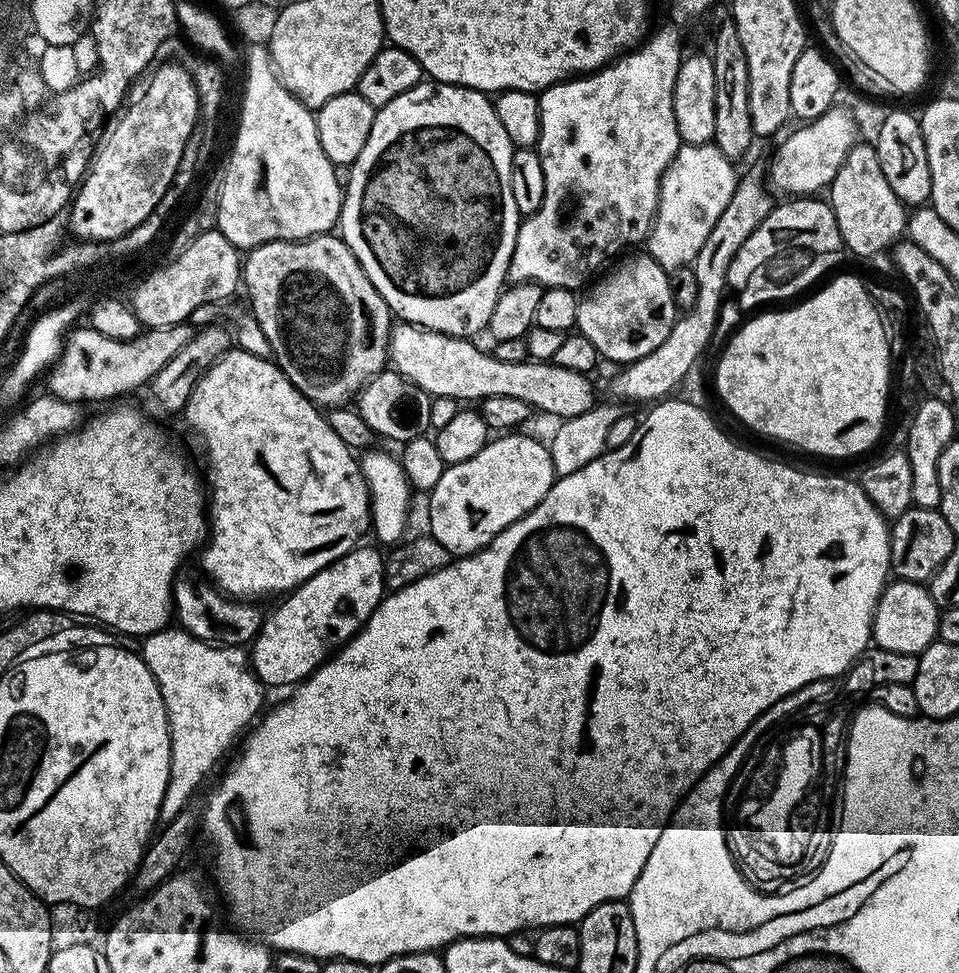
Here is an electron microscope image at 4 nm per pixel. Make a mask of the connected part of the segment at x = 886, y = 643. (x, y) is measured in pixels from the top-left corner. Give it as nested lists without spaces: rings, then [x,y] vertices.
[[[893,579],[884,585],[880,601],[876,603],[876,613],[872,619],[875,647],[898,650],[898,654],[911,656],[924,652],[937,639],[940,613],[941,609],[937,608],[931,591],[923,583]]]

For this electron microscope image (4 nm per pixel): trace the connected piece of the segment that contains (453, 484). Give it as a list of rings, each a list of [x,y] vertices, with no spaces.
[[[500,434],[489,439],[474,458],[445,467],[438,486],[434,486],[428,500],[427,531],[453,557],[469,556],[485,548],[506,526],[522,518],[554,483],[552,459],[547,447],[532,436]]]

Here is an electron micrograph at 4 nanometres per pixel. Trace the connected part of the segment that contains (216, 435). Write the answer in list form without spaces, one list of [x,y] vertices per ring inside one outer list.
[[[233,347],[225,356],[221,356],[211,368],[208,369],[208,373],[201,378],[199,382],[194,386],[194,390],[190,394],[190,398],[187,400],[187,404],[184,406],[182,418],[186,420],[187,426],[198,436],[206,454],[206,460],[208,462],[208,476],[206,472],[206,480],[208,483],[208,509],[210,519],[210,535],[203,545],[202,553],[204,557],[201,558],[200,564],[205,568],[206,571],[212,575],[211,581],[220,590],[227,595],[234,598],[241,598],[252,600],[254,596],[266,596],[268,594],[286,594],[296,588],[300,584],[304,584],[311,576],[318,574],[318,570],[322,570],[326,566],[330,566],[338,558],[342,558],[351,548],[357,547],[361,543],[360,535],[365,531],[366,533],[370,528],[370,521],[372,518],[372,502],[368,498],[368,483],[364,481],[364,475],[360,469],[360,462],[357,453],[353,449],[346,446],[346,442],[342,442],[342,438],[338,438],[338,434],[334,434],[334,430],[330,430],[328,425],[327,415],[317,405],[313,404],[312,401],[307,400],[303,394],[290,382],[290,378],[286,378],[286,374],[280,369],[279,364],[273,362],[271,359],[263,360],[258,358],[254,354],[246,354],[241,348]]]

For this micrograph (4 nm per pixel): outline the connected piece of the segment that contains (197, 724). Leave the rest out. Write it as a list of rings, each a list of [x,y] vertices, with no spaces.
[[[169,626],[143,637],[142,644],[144,665],[156,679],[162,702],[166,706],[170,730],[170,778],[166,782],[166,794],[162,794],[159,818],[159,823],[166,825],[174,822],[174,818],[178,818],[183,808],[189,807],[191,800],[188,799],[199,790],[200,783],[223,758],[228,743],[236,735],[239,737],[261,715],[265,707],[266,688],[253,672],[249,653],[243,647],[221,646],[207,640],[199,640],[179,626]]]

